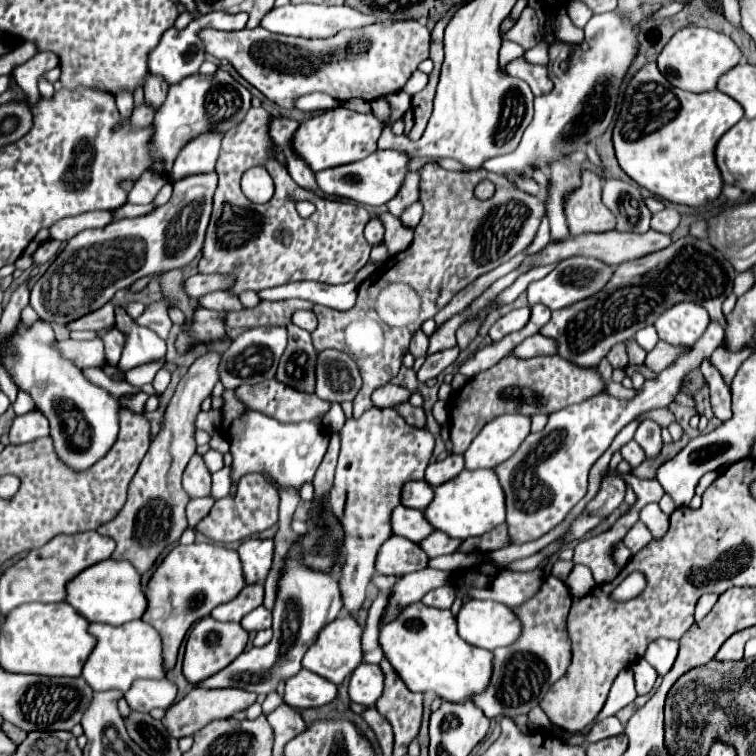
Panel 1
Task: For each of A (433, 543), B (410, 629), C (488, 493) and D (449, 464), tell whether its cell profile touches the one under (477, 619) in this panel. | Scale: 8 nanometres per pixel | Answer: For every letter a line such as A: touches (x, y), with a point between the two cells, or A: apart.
A: apart
B: touches (468, 642)
C: apart
D: apart

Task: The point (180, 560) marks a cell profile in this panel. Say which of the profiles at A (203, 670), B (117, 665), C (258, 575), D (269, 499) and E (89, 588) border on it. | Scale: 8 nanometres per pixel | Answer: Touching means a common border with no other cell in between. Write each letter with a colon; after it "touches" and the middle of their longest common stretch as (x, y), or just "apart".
A: touches (198, 620)
B: touches (160, 638)
C: touches (241, 565)
D: touches (219, 543)
E: touches (147, 603)

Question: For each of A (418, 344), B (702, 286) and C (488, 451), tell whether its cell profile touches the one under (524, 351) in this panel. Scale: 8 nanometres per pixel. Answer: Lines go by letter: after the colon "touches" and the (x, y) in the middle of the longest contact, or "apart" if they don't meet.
A: apart
B: touches (552, 338)
C: apart

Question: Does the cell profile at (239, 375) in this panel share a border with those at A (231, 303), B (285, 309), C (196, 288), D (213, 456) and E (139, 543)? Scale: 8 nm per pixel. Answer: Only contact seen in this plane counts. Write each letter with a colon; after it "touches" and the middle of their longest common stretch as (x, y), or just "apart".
A: apart
B: touches (262, 326)
C: apart
D: apart
E: touches (217, 368)

